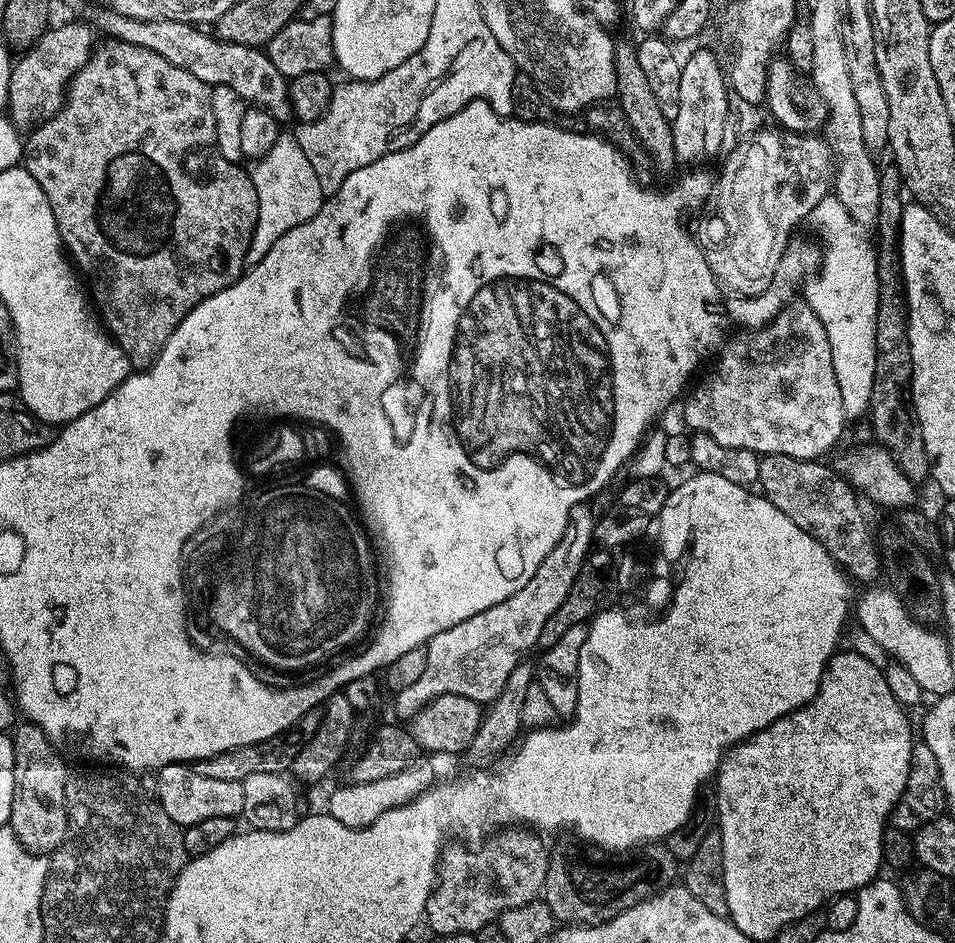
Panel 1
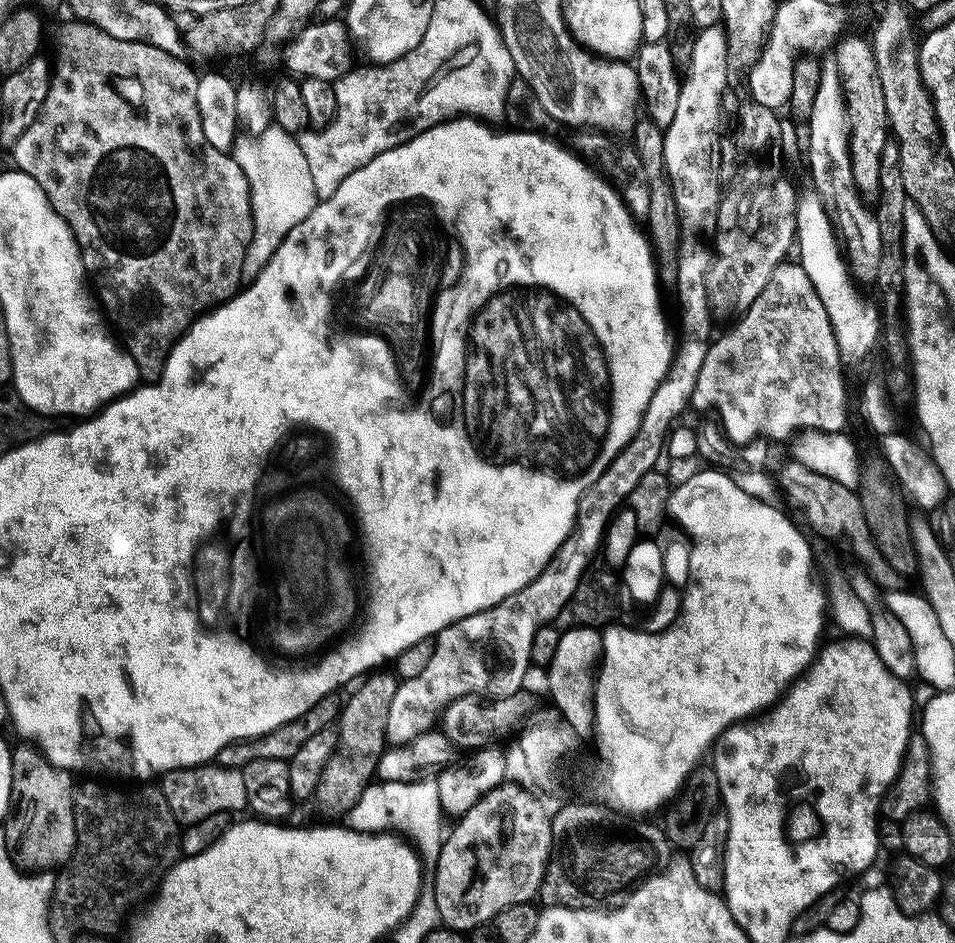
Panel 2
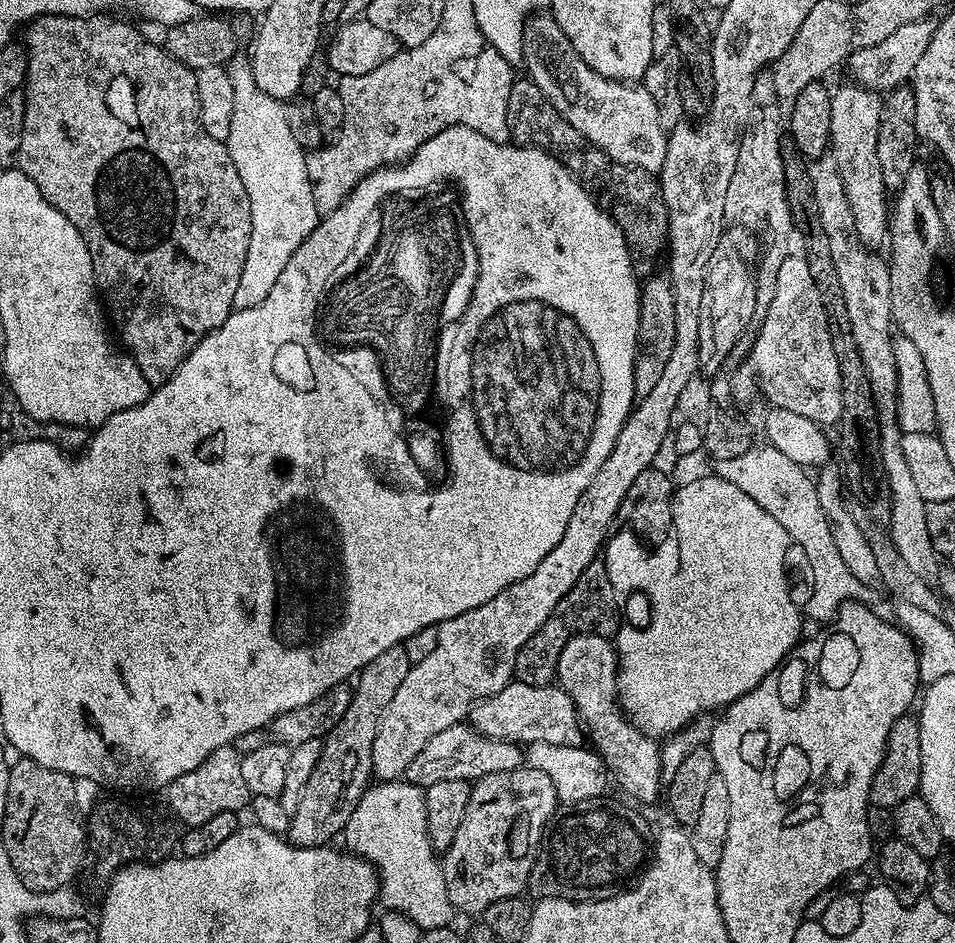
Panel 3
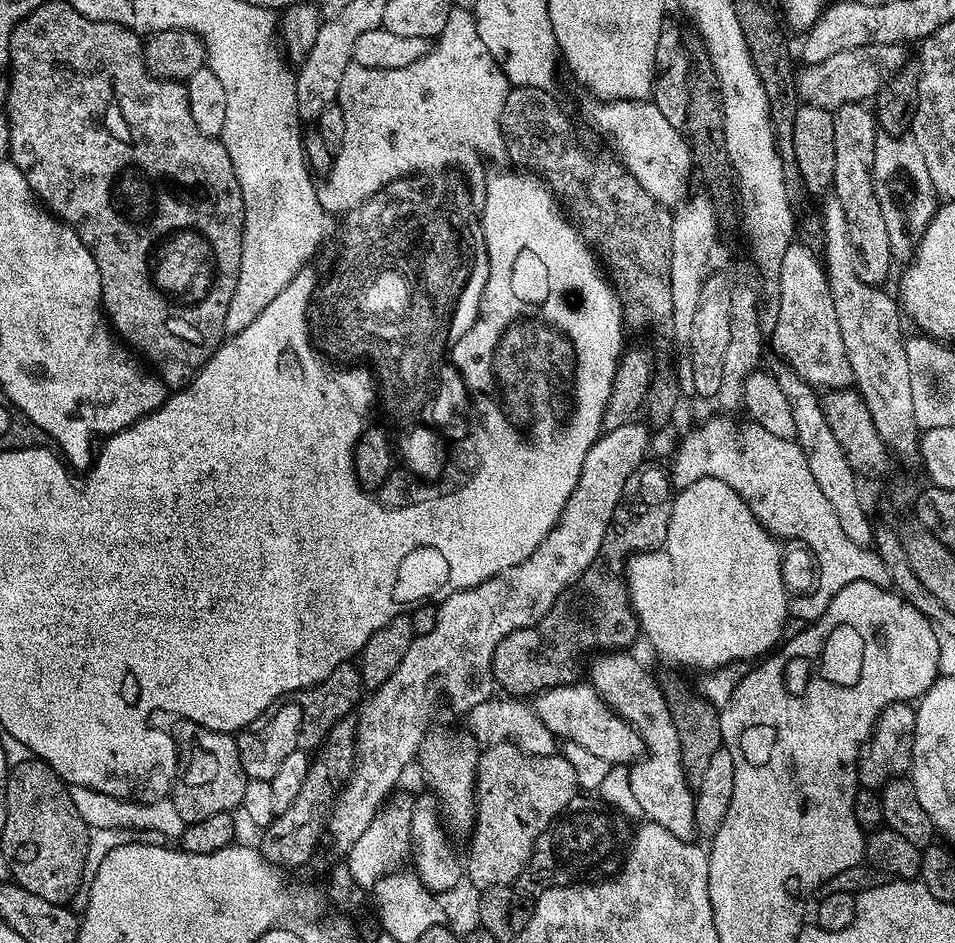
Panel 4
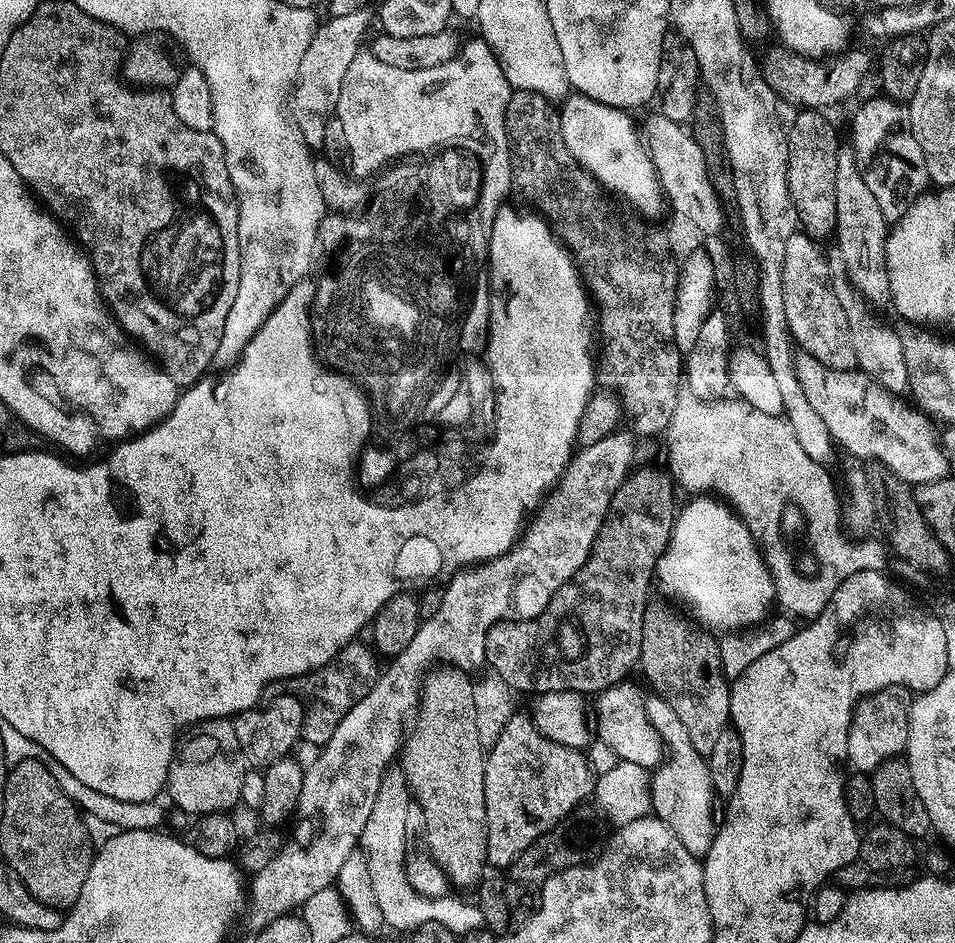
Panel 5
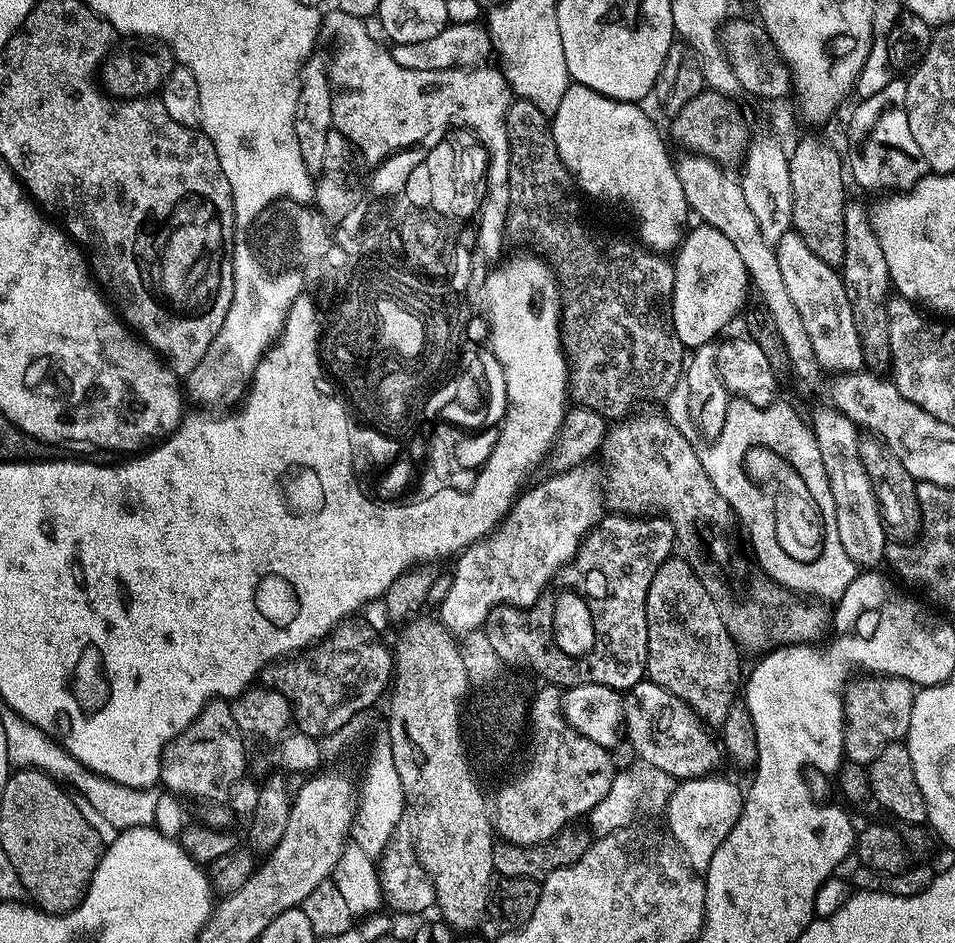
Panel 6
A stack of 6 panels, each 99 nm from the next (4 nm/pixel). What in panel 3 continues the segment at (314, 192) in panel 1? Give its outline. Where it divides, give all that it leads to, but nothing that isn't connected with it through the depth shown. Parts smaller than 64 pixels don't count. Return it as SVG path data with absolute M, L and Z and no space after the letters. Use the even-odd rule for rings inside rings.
M247 63L235 64L230 68L234 112L226 143L230 158L238 170L238 178L242 178L242 186L246 186L246 194L250 198L250 246L246 250L246 266L242 266L242 282L238 282L238 290L234 290L236 299L232 303L233 309L238 310L243 306L260 304L262 298L266 298L268 290L274 288L274 282L278 282L278 274L282 274L282 266L290 260L290 254L294 254L294 250L298 250L298 246L316 228L318 213L306 174L306 152L298 146L296 135L290 130L285 105L255 86L251 67Z

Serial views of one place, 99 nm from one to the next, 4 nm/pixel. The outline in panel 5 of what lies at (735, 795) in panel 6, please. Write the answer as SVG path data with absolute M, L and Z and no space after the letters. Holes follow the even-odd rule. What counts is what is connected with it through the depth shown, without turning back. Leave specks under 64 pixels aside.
M652 694L647 697L646 707L652 723L652 731L661 741L681 740L681 744L673 750L672 758L665 759L651 773L652 806L655 815L661 818L667 817L669 815L667 813L668 796L676 796L672 800L672 816L670 815L674 834L678 834L678 842L682 842L682 846L686 846L690 854L703 858L714 842L718 827L718 812L712 809L712 803L718 800L718 796L712 786L708 761L701 753L694 750L692 744L684 742L688 739L686 726L682 726L682 718L674 714L674 706L670 706L670 702L666 702L661 696Z

